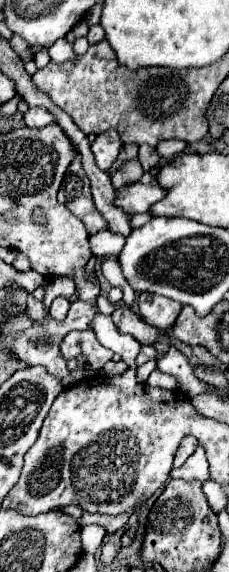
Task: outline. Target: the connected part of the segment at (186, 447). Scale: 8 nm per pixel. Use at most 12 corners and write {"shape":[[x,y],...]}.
{"shape":[[184,437],[174,457],[174,467],[184,461],[196,451],[198,441]]}

